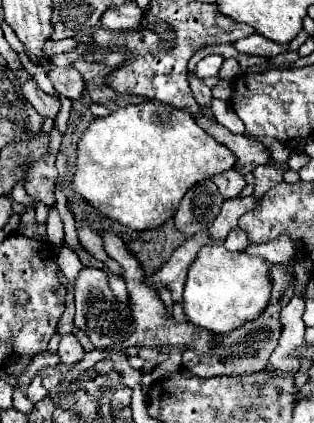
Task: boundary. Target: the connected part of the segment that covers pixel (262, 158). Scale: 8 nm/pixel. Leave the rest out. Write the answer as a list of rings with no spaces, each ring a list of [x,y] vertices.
[[[204,109],[200,111],[200,115],[196,117],[196,123],[210,135],[214,137],[218,143],[222,143],[224,147],[228,147],[234,157],[236,157],[236,163],[234,163],[234,169],[240,173],[240,175],[246,175],[250,171],[254,171],[256,165],[262,165],[262,163],[270,163],[272,157],[270,157],[270,151],[266,149],[264,143],[260,141],[252,141],[244,135],[234,135],[230,133],[226,127],[222,127],[220,123],[216,123],[210,115],[204,113]]]

